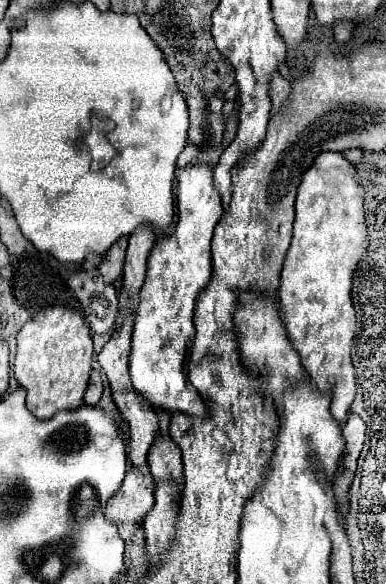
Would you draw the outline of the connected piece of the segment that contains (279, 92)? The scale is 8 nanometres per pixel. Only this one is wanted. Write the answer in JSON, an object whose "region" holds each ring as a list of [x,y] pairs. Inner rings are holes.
{"region":[[[275,71],[273,79],[269,83],[269,93],[271,93],[269,95],[271,97],[271,113],[277,113],[281,109],[281,105],[283,105],[283,101],[291,93],[291,83],[279,71]]]}

